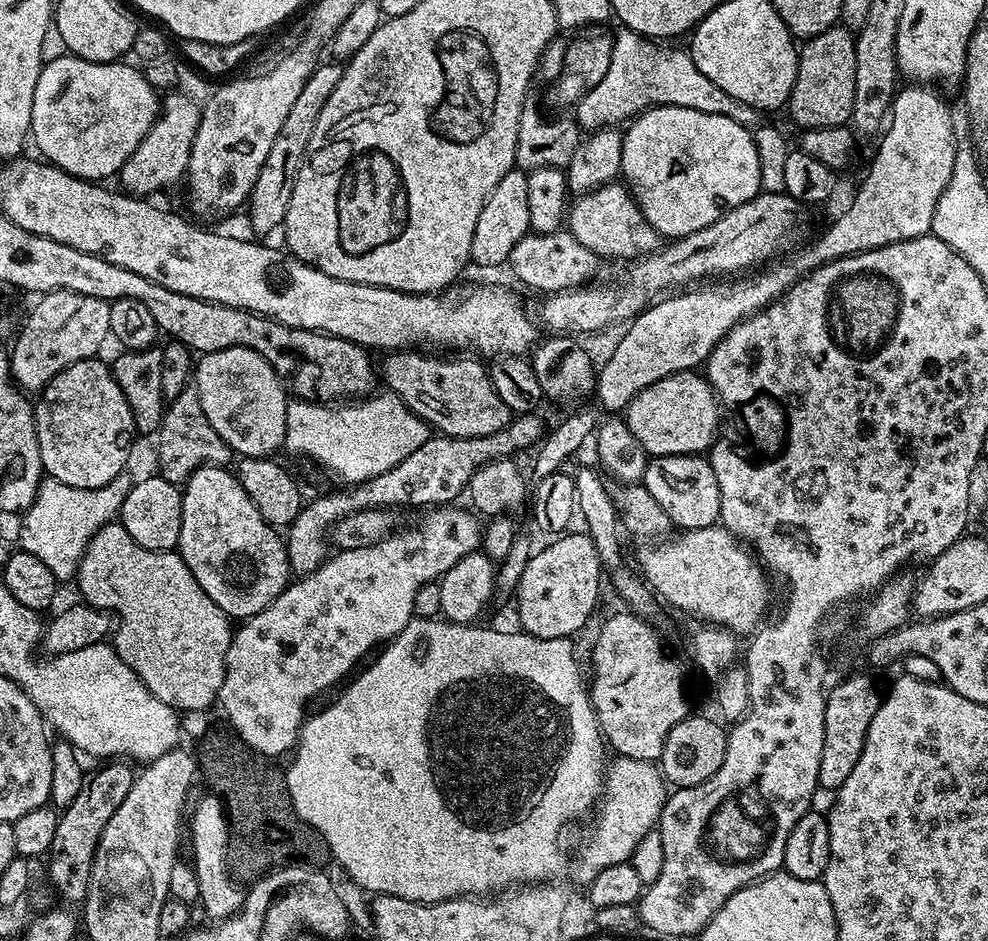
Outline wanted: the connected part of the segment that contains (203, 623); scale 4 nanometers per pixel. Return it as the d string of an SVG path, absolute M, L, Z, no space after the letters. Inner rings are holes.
M107 524L86 546L84 557L74 577L74 584L80 587L79 599L92 608L103 608L118 623L114 628L114 647L130 670L166 706L181 713L190 710L208 710L217 703L222 682L226 654L234 631L230 617L198 586L194 574L186 566L179 551L155 552L146 550L126 534L123 524Z

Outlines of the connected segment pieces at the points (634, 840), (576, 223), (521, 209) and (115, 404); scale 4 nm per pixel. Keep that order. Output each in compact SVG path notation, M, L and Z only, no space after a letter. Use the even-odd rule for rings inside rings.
M616 756L608 768L608 793L600 808L600 829L580 852L580 872L585 881L593 880L606 866L626 864L648 832L657 827L666 799L666 781L655 763Z
M620 182L603 184L593 192L579 193L567 209L566 228L578 242L582 242L582 246L586 246L586 250L594 250L596 256L617 256L623 262L648 256L662 244L662 237L650 222L646 222L642 210L636 205L636 197Z
M517 167L512 168L504 175L502 182L498 182L498 186L494 186L490 198L486 198L486 206L482 206L482 214L478 214L478 226L474 226L474 242L470 242L473 265L481 264L484 268L496 268L499 264L500 267L507 265L510 250L514 250L514 246L518 246L518 242L522 242L522 238L530 231L529 199L528 173Z
M93 358L71 364L43 388L38 399L34 404L38 450L42 454L44 471L51 479L66 482L66 486L97 488L106 486L106 482L118 478L118 474L129 467L128 447L132 444L136 427L132 411L126 402L126 394L122 394L107 363L103 364L100 358Z

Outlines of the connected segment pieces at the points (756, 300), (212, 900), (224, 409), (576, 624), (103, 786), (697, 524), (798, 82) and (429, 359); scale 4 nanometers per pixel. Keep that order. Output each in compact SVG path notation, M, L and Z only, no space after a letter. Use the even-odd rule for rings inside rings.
M929 85L906 86L908 87L901 87L897 91L892 101L890 119L879 137L881 140L876 148L876 157L873 158L872 165L869 166L868 173L865 174L864 181L861 182L860 189L852 200L852 205L817 240L812 240L805 248L798 249L789 260L781 259L776 262L781 264L773 263L771 265L773 268L769 272L764 272L753 280L732 278L727 282L712 282L709 283L712 284L709 288L680 290L649 304L623 329L625 332L621 334L620 341L613 346L608 361L604 365L602 363L599 365L594 396L604 404L613 404L620 410L627 409L628 403L642 390L646 390L646 386L654 386L654 382L670 374L699 369L707 361L714 346L718 346L720 339L735 324L774 303L783 292L794 287L809 272L843 256L853 256L866 250L878 250L894 242L909 241L910 238L927 235L932 229L934 208L937 206L938 198L950 180L958 141L954 134L950 110L943 98L936 93L939 91Z
M215 794L198 801L192 812L192 848L196 851L190 860L198 874L199 907L204 907L207 919L212 922L234 915L244 904L244 892L236 889L239 887L228 873L228 817Z
M248 347L203 353L194 366L194 387L210 426L233 453L241 457L271 457L284 445L288 392L277 372Z
M569 531L561 535L553 544L548 544L544 549L533 551L526 562L526 570L516 587L514 605L516 616L520 619L519 627L538 638L572 638L580 631L580 627L594 616L596 612L596 599L600 596L600 572L602 565L598 558L598 550L594 546L592 537L583 531Z
M116 758L101 764L104 765L93 776L91 773L90 778L85 778L82 782L78 798L74 798L74 802L70 802L70 806L59 813L58 830L54 830L54 842L46 857L49 882L56 887L57 894L66 903L76 906L83 905L88 897L94 854L102 838L102 830L106 830L106 822L114 818L118 806L126 802L126 794L130 794L130 786L134 779L133 765L123 759Z
M670 454L651 457L645 467L642 483L677 529L709 528L720 519L722 498L718 490L718 478L714 478L711 459L703 455Z
M833 26L822 34L807 37L799 49L798 74L794 78L794 90L786 105L786 112L792 115L797 129L816 127L838 127L847 125L852 118L854 106L854 54L856 53L856 38L849 29L843 26Z
M392 350L382 368L382 380L414 415L445 436L485 436L502 430L513 413L498 398L488 368L476 360L443 360L443 355L427 356L424 350Z

